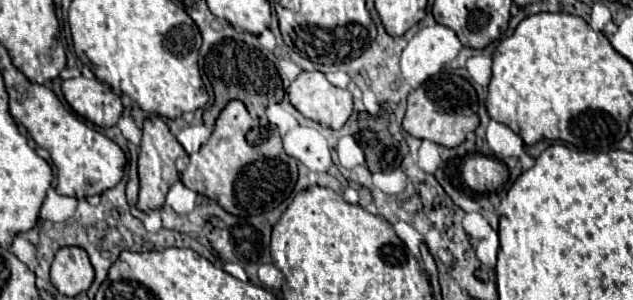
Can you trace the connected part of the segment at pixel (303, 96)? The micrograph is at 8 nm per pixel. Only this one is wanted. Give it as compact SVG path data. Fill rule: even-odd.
M302 72L290 84L288 96L302 116L328 128L342 128L352 114L352 94L332 86L322 72Z

